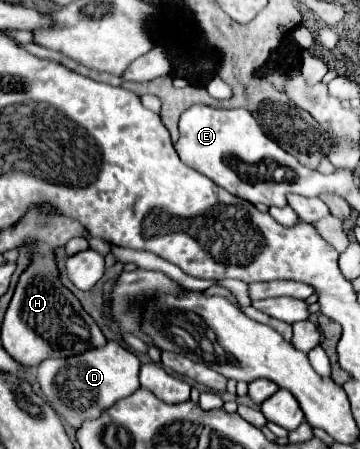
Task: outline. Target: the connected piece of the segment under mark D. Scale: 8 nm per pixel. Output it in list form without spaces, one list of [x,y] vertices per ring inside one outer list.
[[[108,340],[104,346],[90,348],[78,356],[48,358],[36,368],[36,374],[44,396],[50,400],[50,406],[72,428],[80,428],[84,420],[100,416],[104,408],[110,408],[116,400],[136,392],[136,388],[140,386],[138,370],[140,370],[138,356],[124,348],[122,344]]]

